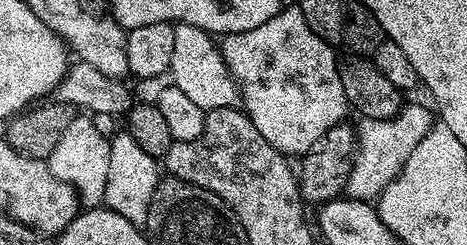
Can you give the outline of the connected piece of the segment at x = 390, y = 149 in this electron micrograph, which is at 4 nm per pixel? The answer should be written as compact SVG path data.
M407 103L396 117L384 121L362 118L359 123L356 128L357 152L354 154L352 173L344 192L349 198L372 202L403 170L416 146L433 126L434 116L431 109L429 112L420 104Z

